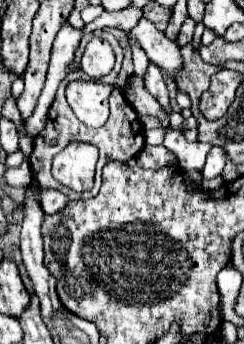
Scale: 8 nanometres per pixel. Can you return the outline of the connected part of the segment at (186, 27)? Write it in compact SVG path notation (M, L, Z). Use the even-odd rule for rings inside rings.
M187 18L185 24L181 26L181 34L179 34L177 44L179 44L179 46L185 46L187 42L191 42L191 38L193 38L193 30L195 30L195 22L193 22L193 18Z

